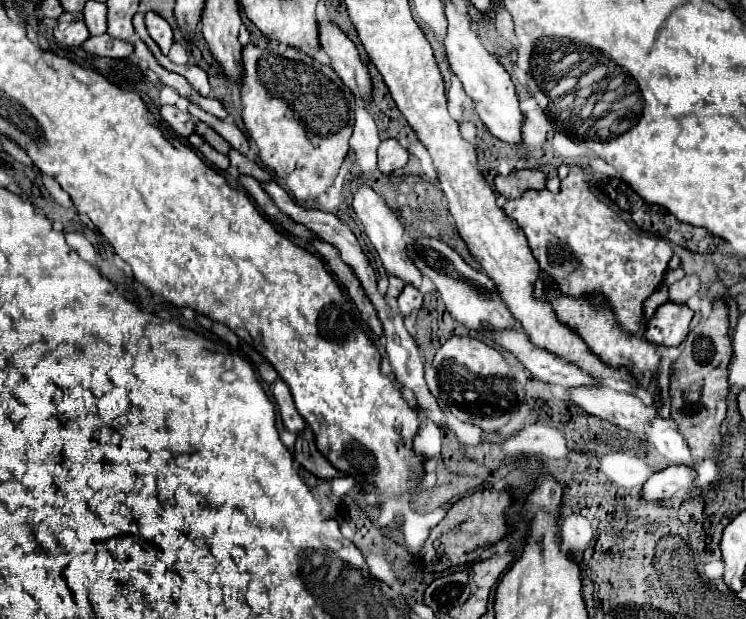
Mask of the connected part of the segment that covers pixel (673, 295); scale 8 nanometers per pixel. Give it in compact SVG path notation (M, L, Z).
M687 274L683 276L679 282L671 284L669 286L669 300L677 302L677 304L683 304L687 302L693 294L699 294L701 290L701 280L697 274Z

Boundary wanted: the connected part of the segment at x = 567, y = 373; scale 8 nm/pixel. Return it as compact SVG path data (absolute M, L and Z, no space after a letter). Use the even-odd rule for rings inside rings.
M507 330L501 334L493 334L495 342L503 346L507 352L515 354L525 368L545 384L557 384L563 388L577 388L577 386L597 386L601 384L591 374L583 372L579 366L565 362L563 358L555 356L553 352L535 346L523 332Z

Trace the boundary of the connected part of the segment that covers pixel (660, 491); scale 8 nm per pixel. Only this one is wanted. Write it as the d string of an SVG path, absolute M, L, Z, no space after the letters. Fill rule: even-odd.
M669 466L661 472L655 472L641 490L641 500L661 502L669 500L677 490L693 488L697 472L689 466Z

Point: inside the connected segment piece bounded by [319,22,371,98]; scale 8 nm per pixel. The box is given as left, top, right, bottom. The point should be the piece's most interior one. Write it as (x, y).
(345, 60)

